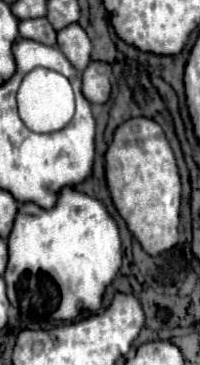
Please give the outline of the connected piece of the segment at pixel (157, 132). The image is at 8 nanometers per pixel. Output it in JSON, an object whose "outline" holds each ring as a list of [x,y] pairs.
{"outline":[[[140,116],[116,128],[114,140],[106,152],[106,180],[116,210],[126,220],[144,252],[158,256],[178,244],[180,174],[160,124]]]}

